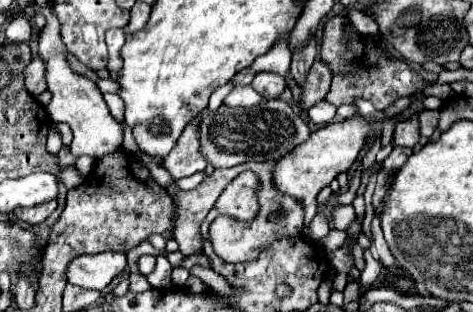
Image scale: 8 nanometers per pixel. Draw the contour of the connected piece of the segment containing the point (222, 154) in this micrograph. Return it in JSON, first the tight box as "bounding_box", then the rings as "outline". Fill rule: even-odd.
{"bounding_box":[198,100,310,168],"outline":[[[264,100],[252,108],[230,108],[220,106],[216,112],[204,112],[198,124],[200,134],[200,152],[206,162],[214,168],[230,168],[244,162],[262,162],[262,160],[278,160],[294,150],[298,144],[308,140],[310,128],[308,124],[292,110],[286,102]]]}

